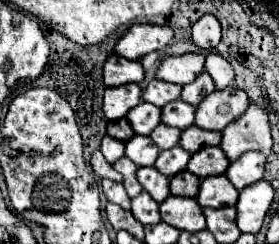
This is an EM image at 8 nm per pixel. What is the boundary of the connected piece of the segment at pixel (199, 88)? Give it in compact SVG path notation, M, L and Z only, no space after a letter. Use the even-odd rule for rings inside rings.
M201 72L191 84L185 84L183 86L183 92L181 92L181 100L183 102L189 102L191 106L197 106L207 94L211 94L215 90L215 84L213 84L213 78L207 74L207 72Z

